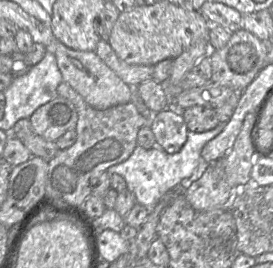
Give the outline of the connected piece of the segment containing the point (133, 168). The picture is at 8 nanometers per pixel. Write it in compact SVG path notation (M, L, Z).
M219 123L214 129L202 133L188 131L186 142L174 154L168 154L158 147L144 149L136 146L128 159L109 167L107 172L123 177L128 185L128 190L134 194L136 203L152 208L168 192L183 190L184 185L197 180L203 175L208 164L201 157L202 148L207 142L220 134L226 124Z

